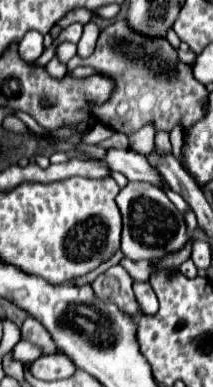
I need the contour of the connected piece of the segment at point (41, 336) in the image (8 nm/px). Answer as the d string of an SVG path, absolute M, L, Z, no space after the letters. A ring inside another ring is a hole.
M27 316L23 320L23 324L21 324L21 338L23 340L29 340L29 342L33 342L37 346L41 346L43 348L43 354L47 354L47 352L51 354L51 352L57 350L57 346L53 344L49 332L33 316Z

